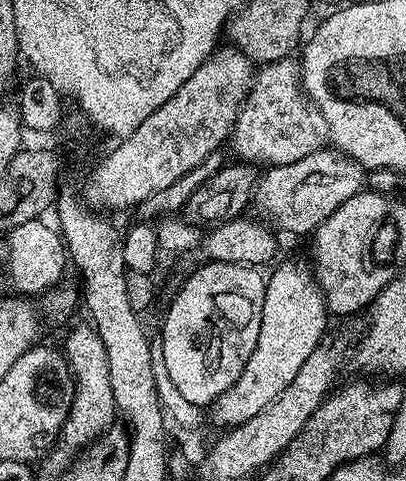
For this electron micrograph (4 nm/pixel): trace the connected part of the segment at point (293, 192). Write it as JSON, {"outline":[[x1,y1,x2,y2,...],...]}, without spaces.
{"outline":[[322,148,311,152,311,156,303,156,303,160,295,160,295,164,268,167,258,177,255,206,257,204,278,231,290,230,293,234,309,236,339,204,361,193,366,182,366,171,354,158,332,148]]}

